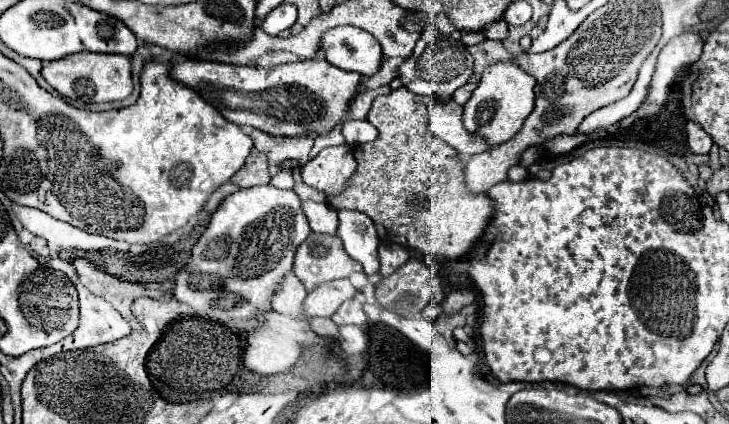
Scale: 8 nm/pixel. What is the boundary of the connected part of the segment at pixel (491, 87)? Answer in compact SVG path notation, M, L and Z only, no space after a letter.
M496 63L494 67L490 67L490 71L484 71L478 89L464 105L466 131L484 137L488 145L510 141L522 129L524 119L534 109L534 85L536 79L514 63Z

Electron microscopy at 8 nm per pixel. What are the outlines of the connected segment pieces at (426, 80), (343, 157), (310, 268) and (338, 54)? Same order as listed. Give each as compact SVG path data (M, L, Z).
M426 29L414 47L414 53L398 67L402 85L414 93L430 95L438 101L450 99L452 93L466 85L474 73L474 57L458 35L442 35L436 29Z
M348 145L326 147L306 165L302 165L302 179L306 185L328 197L336 197L346 189L346 183L356 171L352 149Z
M312 233L294 255L294 273L306 291L324 281L350 277L354 271L362 271L362 265L348 257L336 235Z
M336 27L322 37L326 61L346 71L372 77L380 71L384 55L376 39L358 27Z

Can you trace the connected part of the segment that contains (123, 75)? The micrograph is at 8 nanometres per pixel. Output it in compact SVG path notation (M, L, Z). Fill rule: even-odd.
M74 53L62 57L58 61L44 63L42 77L62 95L68 99L86 97L94 103L102 101L120 101L132 93L132 57L128 55L114 55L114 53Z

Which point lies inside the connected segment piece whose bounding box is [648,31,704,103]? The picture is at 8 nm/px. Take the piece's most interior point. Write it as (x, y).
(683, 50)

